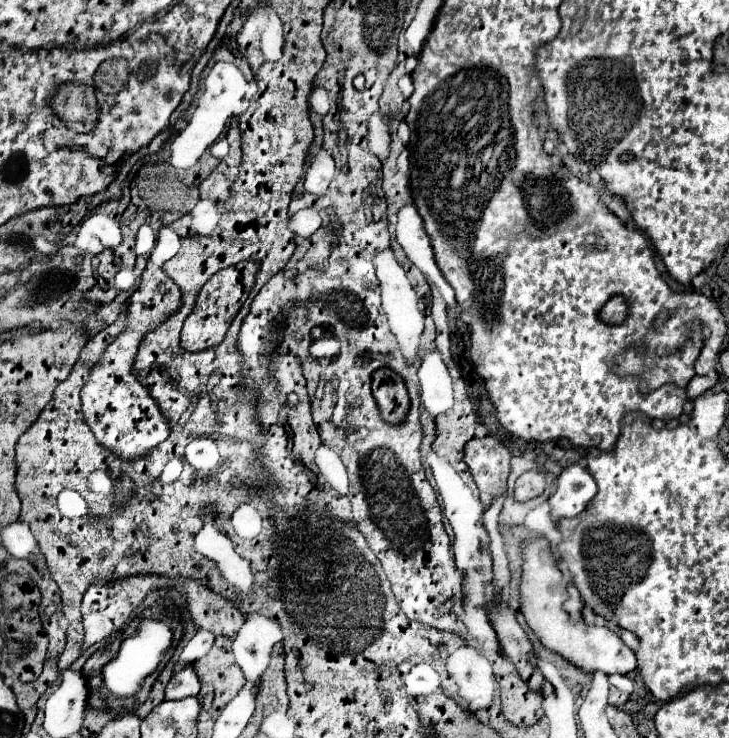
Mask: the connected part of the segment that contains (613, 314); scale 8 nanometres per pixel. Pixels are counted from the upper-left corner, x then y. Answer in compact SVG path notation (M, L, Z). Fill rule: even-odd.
M613 296L601 310L599 318L607 324L621 324L625 316L627 316L627 302L623 300L623 296Z

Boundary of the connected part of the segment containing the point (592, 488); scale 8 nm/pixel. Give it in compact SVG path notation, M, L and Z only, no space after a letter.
M579 464L567 466L557 478L557 490L549 498L551 518L557 522L561 518L573 518L585 510L589 500L597 494L597 484L593 476Z

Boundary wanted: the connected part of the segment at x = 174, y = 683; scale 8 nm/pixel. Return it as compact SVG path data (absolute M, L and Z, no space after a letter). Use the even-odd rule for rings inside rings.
M187 666L179 670L165 688L165 700L179 700L183 696L197 696L201 688L199 676L193 666Z

